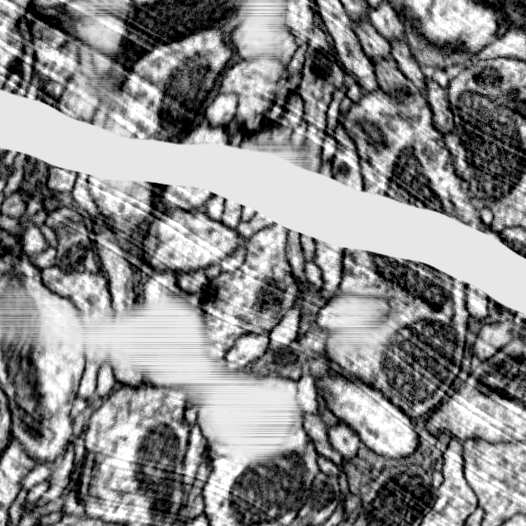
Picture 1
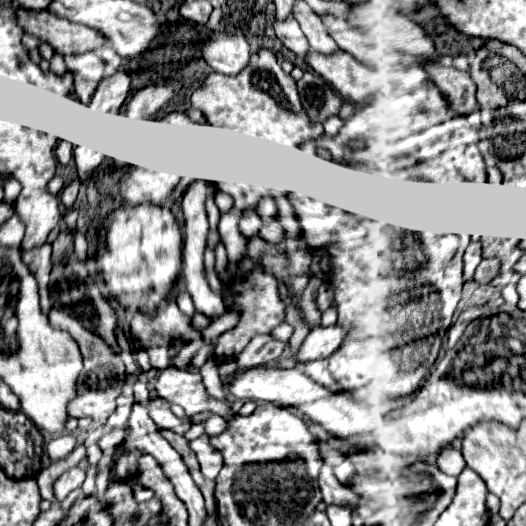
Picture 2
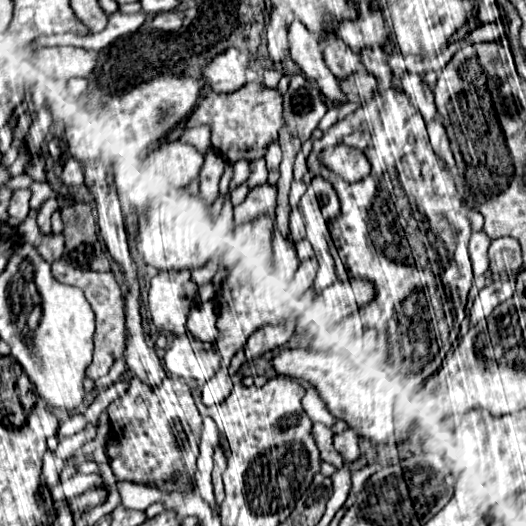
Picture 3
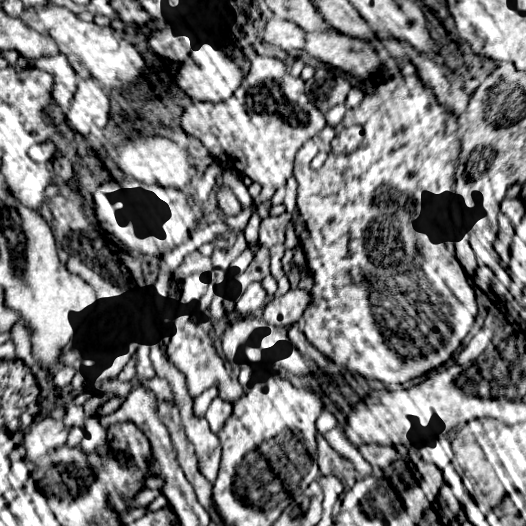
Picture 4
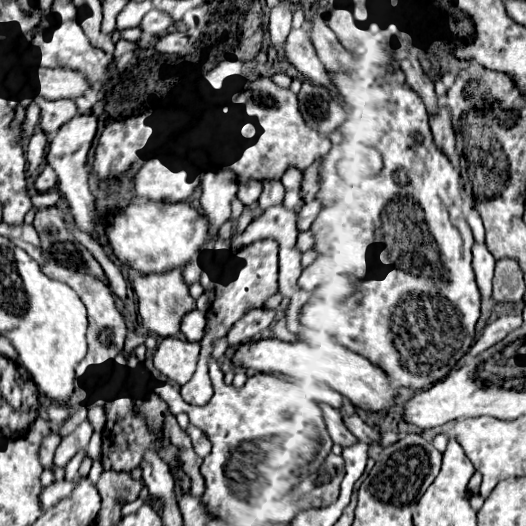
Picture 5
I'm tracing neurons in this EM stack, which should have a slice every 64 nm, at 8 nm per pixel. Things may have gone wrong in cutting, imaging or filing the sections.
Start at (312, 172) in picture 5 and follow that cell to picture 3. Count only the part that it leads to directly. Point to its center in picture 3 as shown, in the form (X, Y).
(301, 164)

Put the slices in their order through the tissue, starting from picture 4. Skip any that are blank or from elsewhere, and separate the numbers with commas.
4, 2, 5, 3, 1

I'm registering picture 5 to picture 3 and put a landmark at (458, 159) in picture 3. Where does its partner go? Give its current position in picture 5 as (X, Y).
(459, 165)

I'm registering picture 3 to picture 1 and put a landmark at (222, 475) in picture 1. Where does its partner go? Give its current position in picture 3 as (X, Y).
(236, 468)

